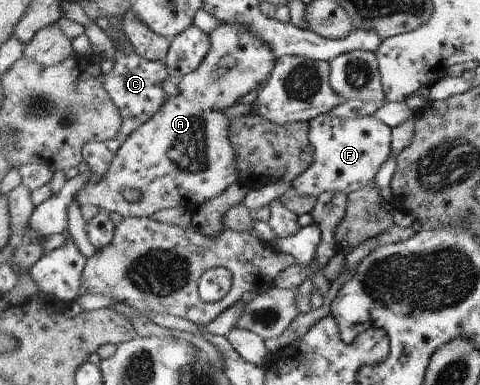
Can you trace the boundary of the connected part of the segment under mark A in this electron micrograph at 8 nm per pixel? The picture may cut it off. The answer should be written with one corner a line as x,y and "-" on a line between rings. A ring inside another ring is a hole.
219,22
219,27
215,27
215,31
209,37
210,53
206,55
202,65
193,73
184,75
176,81
177,94
167,95
163,107
127,139
113,161
109,173
97,185
85,184
85,187
79,190
77,202
80,205
96,205
101,211
120,213
125,218
150,218
156,211
187,205
187,199
191,205
199,205
209,197
223,193
223,189
227,189
233,181
237,181
233,163
237,155
229,141
232,118
224,113
224,109
235,105
239,98
255,91
263,81
266,81
274,71
277,58
269,45
257,39
247,29
247,25
-
129,187
140,192
141,198
138,202
128,202
125,199
123,191

